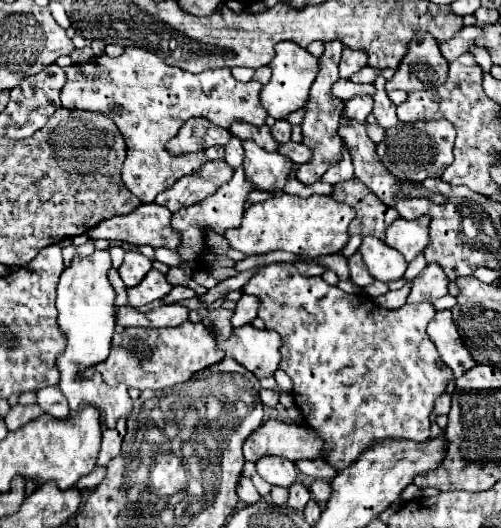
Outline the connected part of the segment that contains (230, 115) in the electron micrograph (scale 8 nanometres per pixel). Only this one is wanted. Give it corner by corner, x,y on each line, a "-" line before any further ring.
126,48
124,54
118,58
98,56
86,64
72,64
66,68
66,76
68,76
68,80
62,88
62,106
64,108
100,112
104,116
110,116
110,120
114,120
114,124
118,126
118,130
126,142
126,148
128,148
128,156
122,166
122,180
140,202
154,202
154,198
160,192
168,190
182,176
198,172
202,168
202,164
206,164
210,160
222,160
220,146
212,146
202,152
184,154
184,156
172,156
170,152
166,152
164,144
178,134
178,128
182,128
182,124
190,116
202,116
211,123
226,129
229,129
234,122
248,122
254,126
262,126
268,116
268,112
260,106
260,100
258,100
260,90
262,90
260,82
238,82
230,74
230,68
206,70
202,74
190,74
180,68
168,66
156,54
150,54
144,48

